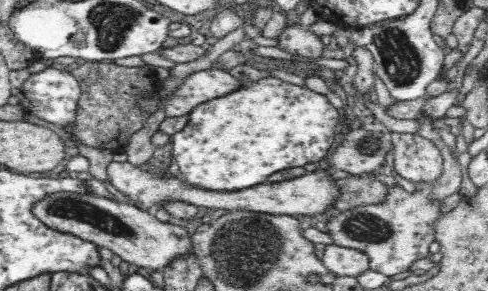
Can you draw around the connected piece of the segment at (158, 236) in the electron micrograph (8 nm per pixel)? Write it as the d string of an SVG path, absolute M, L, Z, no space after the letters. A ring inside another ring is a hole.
M56 192L36 201L31 210L48 228L88 240L98 248L108 248L122 260L142 268L158 271L174 259L187 255L193 248L192 239L184 227L158 221L153 212L143 211L118 199Z

